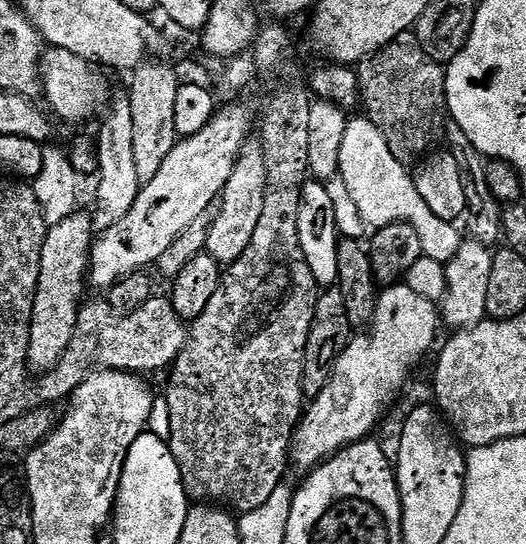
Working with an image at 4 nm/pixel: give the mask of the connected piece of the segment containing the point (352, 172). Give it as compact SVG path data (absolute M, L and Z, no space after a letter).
M366 117L352 118L345 129L345 138L341 141L339 154L338 178L345 181L349 194L353 197L353 205L361 209L361 217L368 228L378 229L394 223L408 223L417 229L417 237L423 242L423 255L433 257L433 261L446 264L457 257L457 249L461 249L465 235L456 224L449 219L442 219L425 205L421 193L417 193L417 185L412 172L393 153L389 153L389 145L385 145L385 137L381 137L381 129L373 125Z

